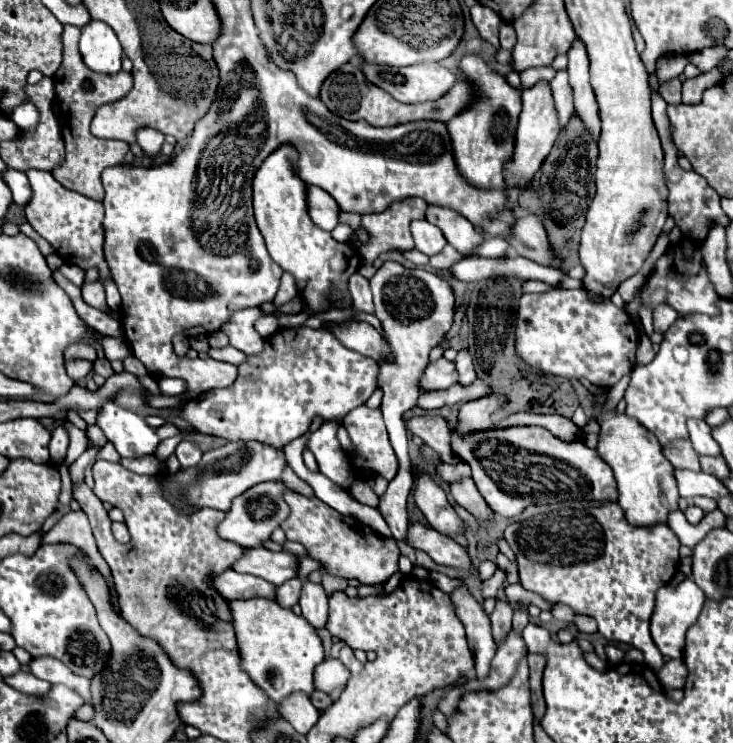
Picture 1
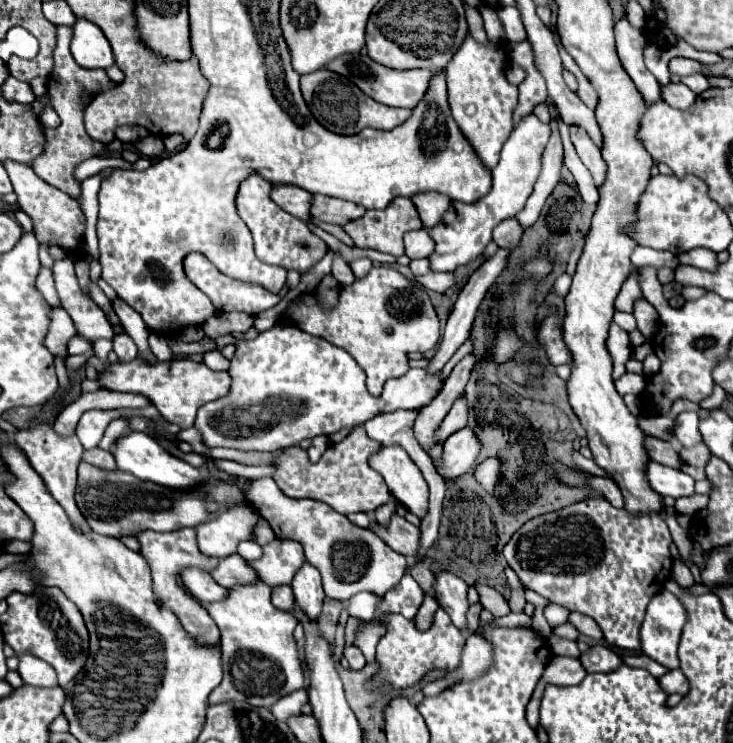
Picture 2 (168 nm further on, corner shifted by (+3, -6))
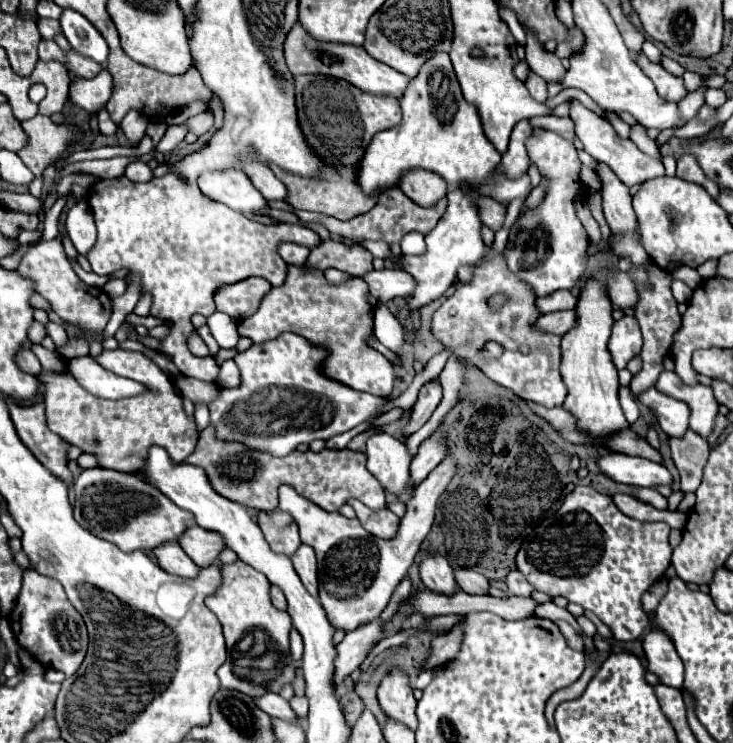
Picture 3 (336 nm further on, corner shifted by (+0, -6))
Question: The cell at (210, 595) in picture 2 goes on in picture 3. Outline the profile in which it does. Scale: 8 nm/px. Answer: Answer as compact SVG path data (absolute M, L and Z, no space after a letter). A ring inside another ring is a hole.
M175 541L155 547L153 553L157 555L159 565L167 573L173 573L173 575L179 575L179 577L185 577L185 579L193 579L201 571L199 567L195 567L195 563L191 563L191 559L187 559L187 553Z

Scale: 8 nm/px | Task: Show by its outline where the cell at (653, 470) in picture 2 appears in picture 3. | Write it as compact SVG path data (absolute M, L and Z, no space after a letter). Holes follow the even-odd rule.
M603 453L599 459L599 469L609 479L625 485L651 489L659 485L673 485L673 477L665 465L623 453Z

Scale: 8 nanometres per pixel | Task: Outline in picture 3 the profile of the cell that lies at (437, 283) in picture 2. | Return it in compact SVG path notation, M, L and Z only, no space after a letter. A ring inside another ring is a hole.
M373 269L371 273L363 275L363 279L369 285L369 293L375 299L381 299L383 303L387 303L397 295L409 297L411 291L415 289L415 281L411 281L403 269L383 269L383 271Z

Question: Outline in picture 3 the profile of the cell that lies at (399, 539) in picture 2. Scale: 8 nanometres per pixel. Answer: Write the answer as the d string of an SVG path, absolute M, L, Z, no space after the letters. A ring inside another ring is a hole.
M349 499L347 501L355 511L357 511L357 519L361 521L361 525L375 537L383 537L383 539L393 539L399 531L399 517L395 513L391 513L389 509L379 509L379 511L371 511L367 507L363 507L363 503L359 503L357 499Z

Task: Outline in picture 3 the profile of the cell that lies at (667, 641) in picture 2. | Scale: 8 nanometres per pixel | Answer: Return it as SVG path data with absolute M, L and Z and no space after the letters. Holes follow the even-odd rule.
M651 629L643 637L643 649L647 655L647 669L659 675L661 683L681 689L683 685L683 663L665 631Z

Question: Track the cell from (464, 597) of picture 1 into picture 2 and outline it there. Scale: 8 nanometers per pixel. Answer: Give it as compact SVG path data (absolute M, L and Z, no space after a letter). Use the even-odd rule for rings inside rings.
M438 571L434 573L436 581L434 581L434 597L438 601L438 605L450 615L452 623L464 631L464 623L466 623L466 611L468 611L468 599L466 599L466 591L468 585L456 577L454 573L448 571Z

